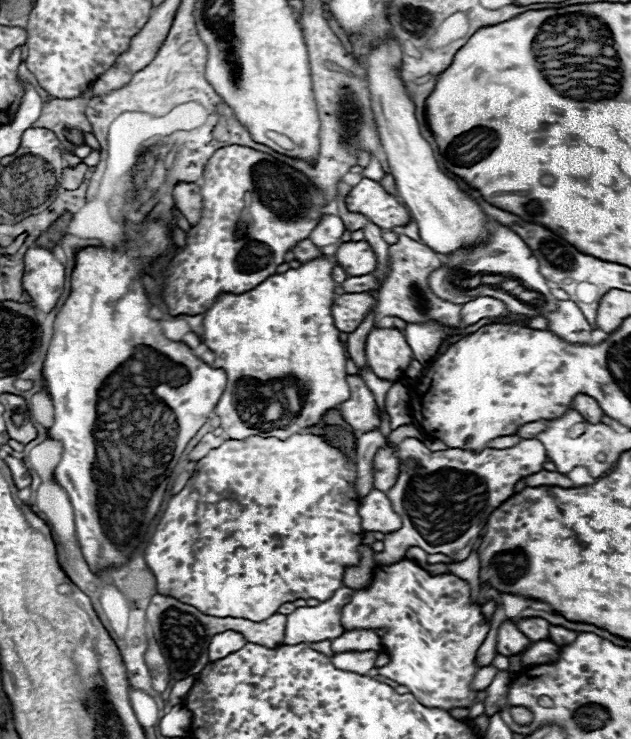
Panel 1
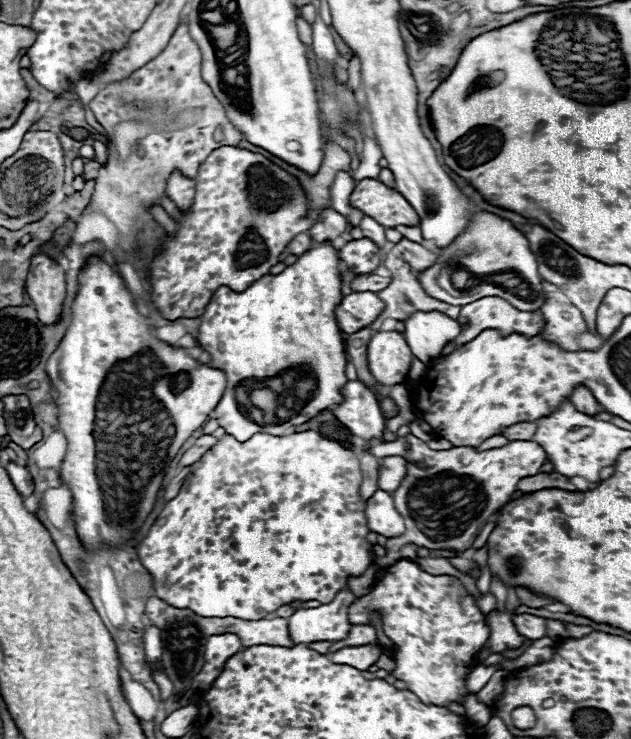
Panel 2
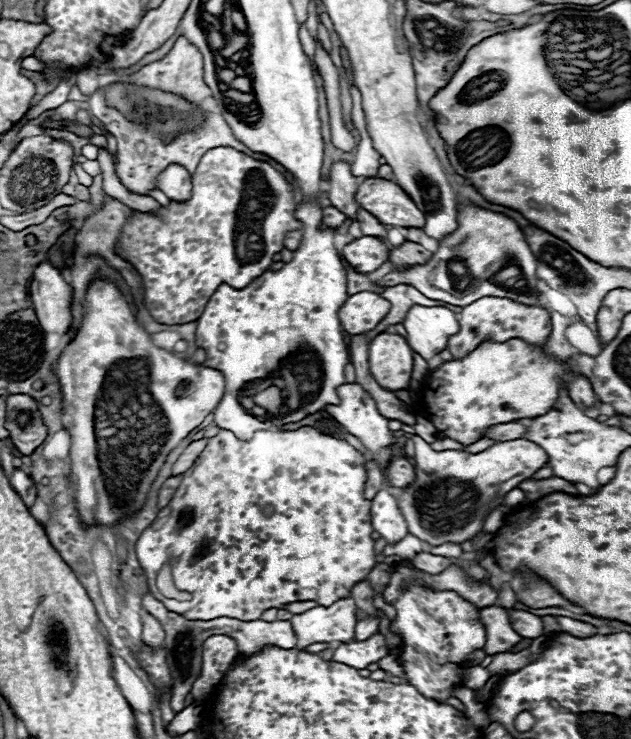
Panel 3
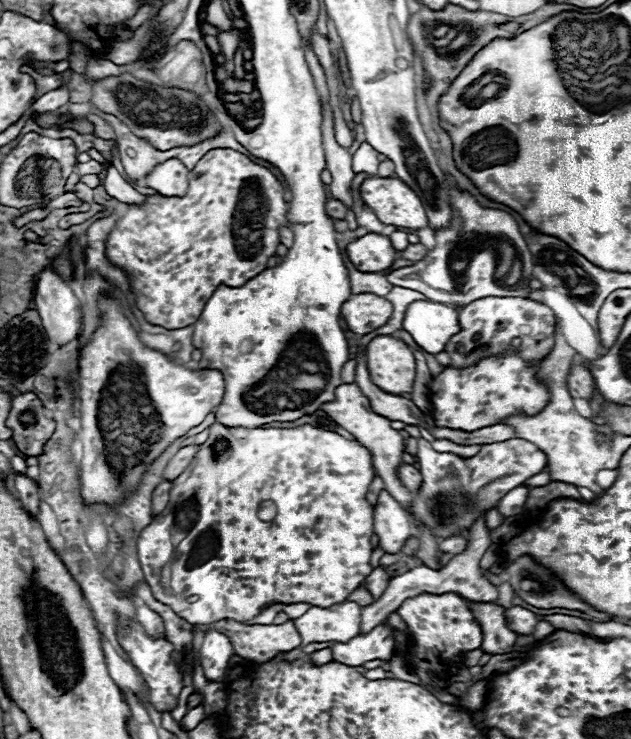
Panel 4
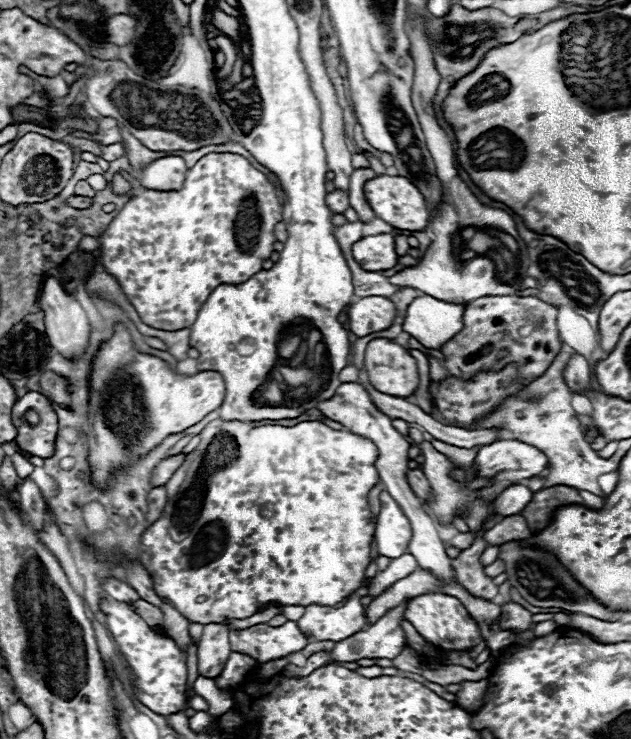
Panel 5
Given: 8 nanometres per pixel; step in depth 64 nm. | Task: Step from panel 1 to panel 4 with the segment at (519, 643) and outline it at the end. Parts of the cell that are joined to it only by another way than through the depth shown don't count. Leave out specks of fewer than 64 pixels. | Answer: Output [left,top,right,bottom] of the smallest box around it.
[464,600,516,654]

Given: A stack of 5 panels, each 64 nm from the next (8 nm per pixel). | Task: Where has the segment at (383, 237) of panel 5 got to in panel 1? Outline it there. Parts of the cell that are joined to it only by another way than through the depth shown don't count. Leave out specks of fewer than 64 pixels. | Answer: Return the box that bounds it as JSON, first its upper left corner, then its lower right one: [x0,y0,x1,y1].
[336,240,376,276]

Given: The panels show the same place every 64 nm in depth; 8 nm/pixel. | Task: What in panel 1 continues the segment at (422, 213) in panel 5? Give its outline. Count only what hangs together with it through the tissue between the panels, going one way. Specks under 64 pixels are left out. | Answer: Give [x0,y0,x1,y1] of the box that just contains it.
[346,178,410,230]

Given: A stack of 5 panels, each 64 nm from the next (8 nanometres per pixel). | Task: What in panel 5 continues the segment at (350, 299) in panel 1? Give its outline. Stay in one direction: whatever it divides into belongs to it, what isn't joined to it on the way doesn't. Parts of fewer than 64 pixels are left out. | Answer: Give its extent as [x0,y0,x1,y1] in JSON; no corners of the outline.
[346,296,396,338]

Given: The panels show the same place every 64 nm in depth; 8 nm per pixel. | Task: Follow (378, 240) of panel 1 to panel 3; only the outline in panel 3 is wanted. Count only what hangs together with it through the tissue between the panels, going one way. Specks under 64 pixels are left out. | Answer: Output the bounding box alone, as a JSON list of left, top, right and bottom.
[356,208,386,240]

